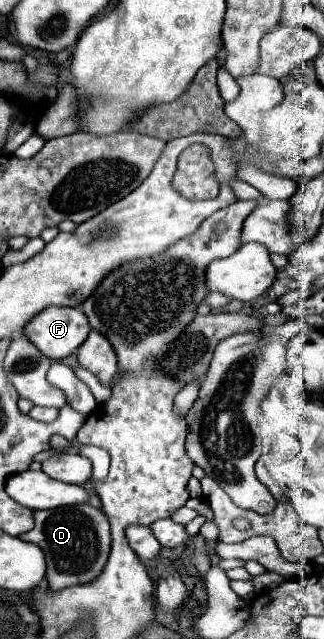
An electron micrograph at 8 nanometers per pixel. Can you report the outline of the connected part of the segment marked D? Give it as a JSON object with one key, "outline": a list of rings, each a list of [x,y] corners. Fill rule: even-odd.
{"outline":[[[72,505],[60,509],[34,511],[34,529],[20,535],[20,539],[36,543],[46,555],[46,581],[50,591],[60,591],[72,585],[94,581],[104,569],[110,555],[110,525],[106,515],[92,505]]]}

